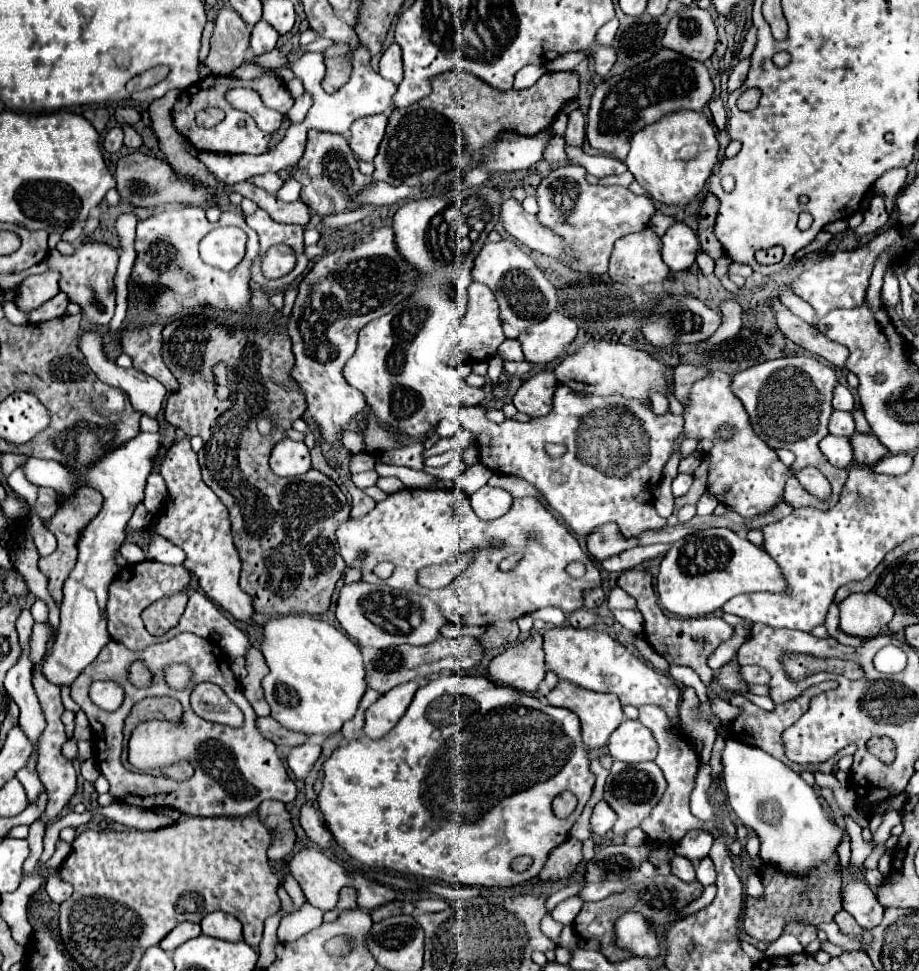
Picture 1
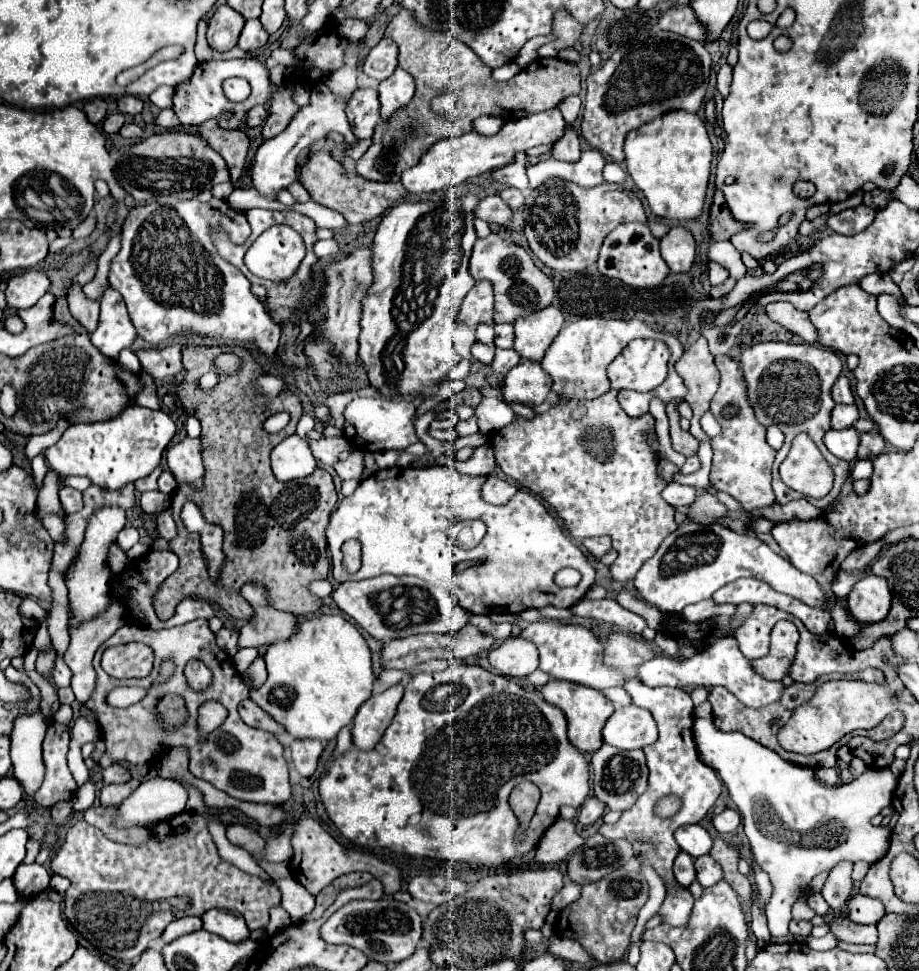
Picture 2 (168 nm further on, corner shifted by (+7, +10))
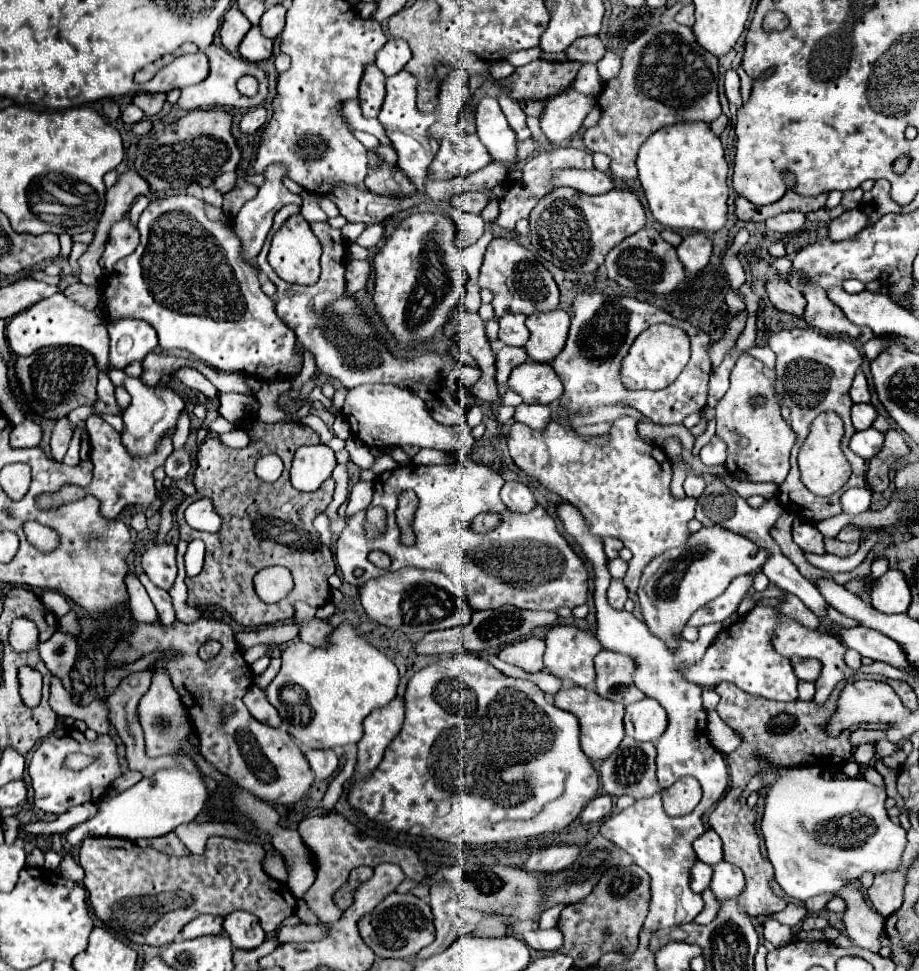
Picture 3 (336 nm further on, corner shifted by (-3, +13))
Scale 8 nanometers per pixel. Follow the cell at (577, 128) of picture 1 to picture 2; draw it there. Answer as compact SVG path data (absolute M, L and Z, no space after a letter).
M566 124L566 132L562 134L560 140L556 140L552 148L552 158L566 162L576 162L580 158L580 140L572 124Z

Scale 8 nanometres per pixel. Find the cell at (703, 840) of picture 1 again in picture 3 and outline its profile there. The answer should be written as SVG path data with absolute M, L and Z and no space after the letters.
M708 829L702 837L698 837L694 841L694 851L696 851L698 859L702 863L706 863L706 865L716 865L716 863L720 863L724 859L722 841L712 829Z

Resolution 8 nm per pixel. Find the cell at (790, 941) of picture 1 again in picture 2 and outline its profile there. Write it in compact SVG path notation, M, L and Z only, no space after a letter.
M704 718L694 720L692 732L694 732L694 742L698 748L700 760L720 774L734 806L742 814L742 824L752 846L752 854L772 880L774 892L770 902L766 904L768 928L772 938L784 938L790 934L788 924L792 920L792 914L790 914L792 904L800 898L800 892L810 884L810 880L816 874L824 870L832 870L842 860L852 860L852 862L864 860L868 864L874 864L888 852L890 830L874 828L870 824L870 818L874 818L882 808L892 804L894 790L898 786L898 776L892 774L890 768L878 768L878 770L868 768L854 782L832 788L818 782L814 776L814 770L786 762L774 750L750 740L742 732L722 732L714 726L712 720L704 720Z

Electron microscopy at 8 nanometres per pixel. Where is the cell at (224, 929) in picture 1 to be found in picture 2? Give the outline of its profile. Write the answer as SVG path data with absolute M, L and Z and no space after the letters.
M210 910L204 912L200 918L204 922L204 930L222 936L228 942L242 942L244 938L248 938L248 928L242 916L226 910Z

